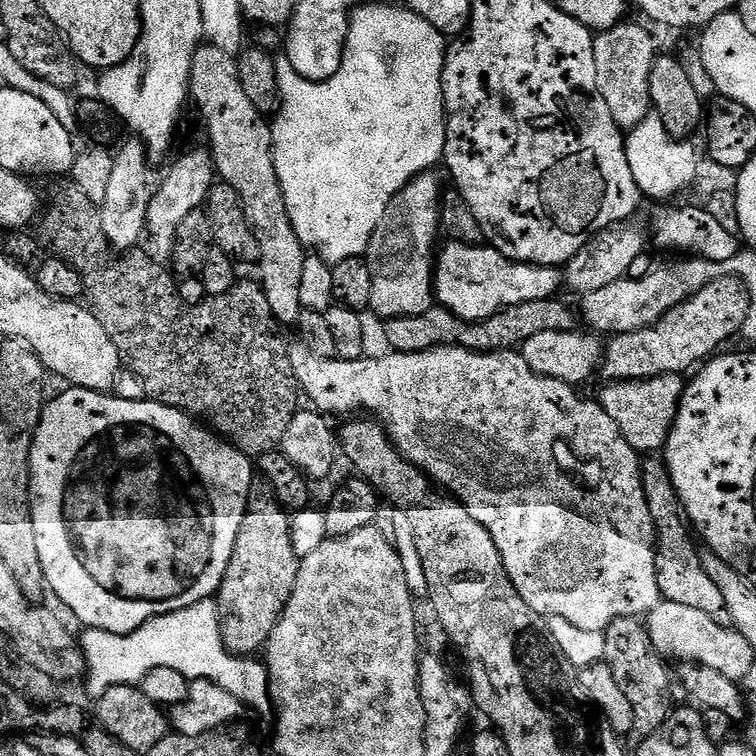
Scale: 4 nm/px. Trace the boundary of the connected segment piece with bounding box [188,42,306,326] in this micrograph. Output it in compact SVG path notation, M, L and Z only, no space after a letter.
M207 42L201 43L192 59L188 83L190 100L200 111L200 120L208 135L206 148L212 153L217 177L238 194L246 222L250 222L250 230L258 242L258 283L266 294L266 302L270 302L276 321L281 325L296 326L300 323L302 311L298 290L302 283L302 262L306 249L300 243L298 234L294 234L294 226L286 210L286 198L274 170L272 129L243 93L242 82L238 82L236 62L237 57L233 53L218 50L218 46Z

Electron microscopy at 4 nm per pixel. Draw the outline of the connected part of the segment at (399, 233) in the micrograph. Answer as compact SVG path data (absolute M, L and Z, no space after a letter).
M435 171L422 172L404 187L386 206L382 222L374 230L368 243L366 259L370 274L374 278L374 291L370 294L369 309L382 320L394 317L413 317L424 314L434 306L434 269L438 263L438 244L436 239L442 236L442 187Z

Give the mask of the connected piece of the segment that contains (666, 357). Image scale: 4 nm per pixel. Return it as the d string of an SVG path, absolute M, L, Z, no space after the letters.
M740 277L718 278L702 286L698 294L670 310L649 328L611 337L602 357L603 379L608 382L649 380L662 374L687 373L687 368L695 369L717 355L731 336L739 337L746 314L750 314L750 294Z

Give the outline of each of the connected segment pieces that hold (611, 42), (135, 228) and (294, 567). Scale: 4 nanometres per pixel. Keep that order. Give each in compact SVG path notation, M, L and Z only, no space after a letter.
M621 22L610 30L595 33L594 66L598 70L598 90L622 130L631 130L650 115L650 70L658 49L656 40L640 24Z
M135 138L121 146L120 152L115 153L114 171L110 173L110 182L106 189L106 202L98 205L102 218L102 230L106 234L109 245L117 253L123 254L135 249L136 244L145 239L146 210L150 199L150 187L148 188L148 167L150 161L140 143Z
M256 478L248 495L248 505L234 542L234 554L230 554L230 566L222 578L214 597L216 617L220 620L220 633L227 652L249 658L267 645L274 626L294 594L294 582L298 582L301 557L294 550L290 538L292 521L289 513L278 502L267 480Z

